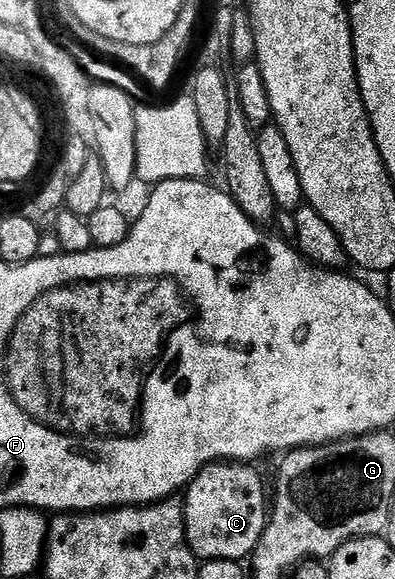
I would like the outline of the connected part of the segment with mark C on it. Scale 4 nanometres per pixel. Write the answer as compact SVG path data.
M220 461L203 468L199 476L185 488L183 499L183 516L185 517L185 533L187 544L191 546L196 559L233 559L246 560L253 553L257 541L261 541L261 533L267 528L269 514L269 495L263 492L263 479L254 471L254 466L243 461Z

